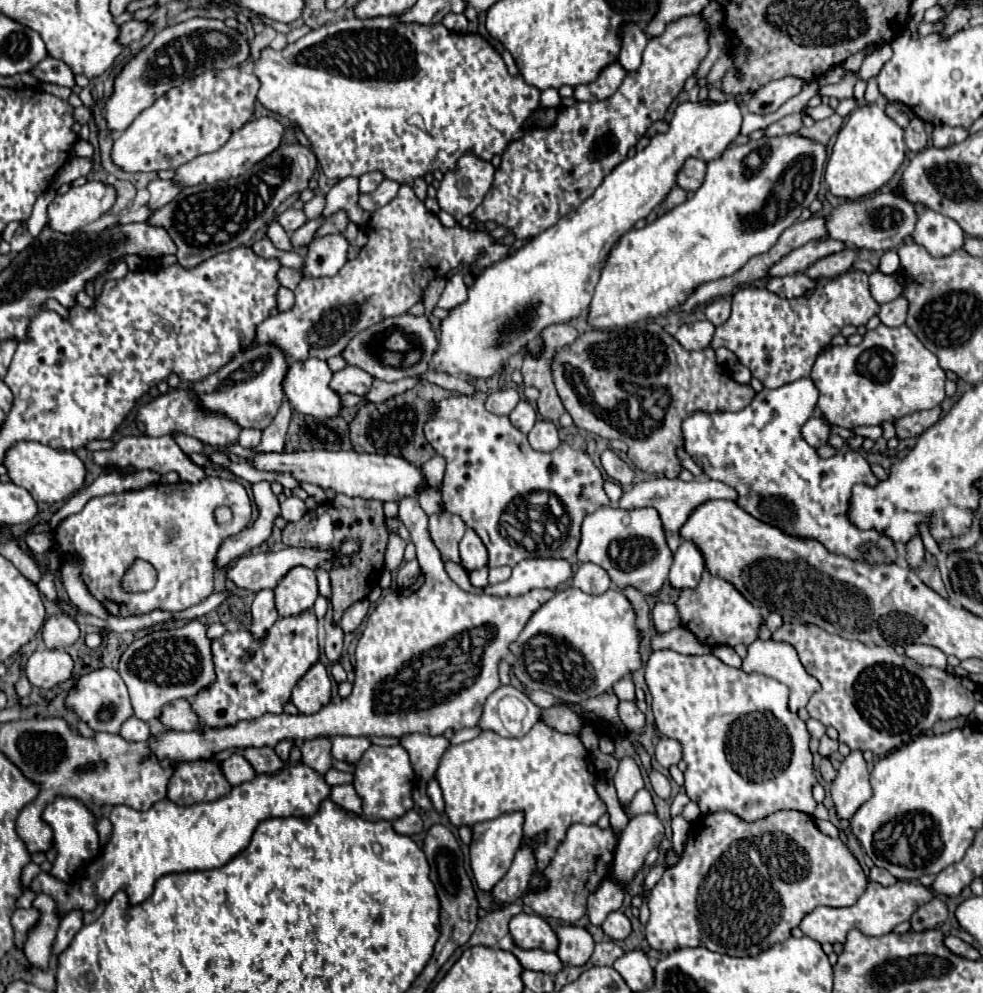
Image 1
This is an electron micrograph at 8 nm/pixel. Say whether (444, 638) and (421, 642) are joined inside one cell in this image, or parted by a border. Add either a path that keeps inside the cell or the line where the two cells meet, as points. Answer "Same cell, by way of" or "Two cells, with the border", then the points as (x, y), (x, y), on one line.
Same cell, by way of (433, 641)

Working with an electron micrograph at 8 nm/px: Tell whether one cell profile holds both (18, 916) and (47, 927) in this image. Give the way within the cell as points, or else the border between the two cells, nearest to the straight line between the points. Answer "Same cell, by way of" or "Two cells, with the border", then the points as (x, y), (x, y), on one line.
Two cells, with the border (23, 954), (24, 944), (27, 942), (28, 934), (37, 926), (37, 923), (39, 923), (41, 918), (41, 912), (36, 907), (33, 906)

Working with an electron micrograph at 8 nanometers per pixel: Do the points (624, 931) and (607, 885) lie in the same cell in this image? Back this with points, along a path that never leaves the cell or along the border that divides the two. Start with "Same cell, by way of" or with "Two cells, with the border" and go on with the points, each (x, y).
Two cells, with the border (599, 928), (605, 922), (605, 919), (611, 913), (613, 913), (613, 911), (619, 910)

